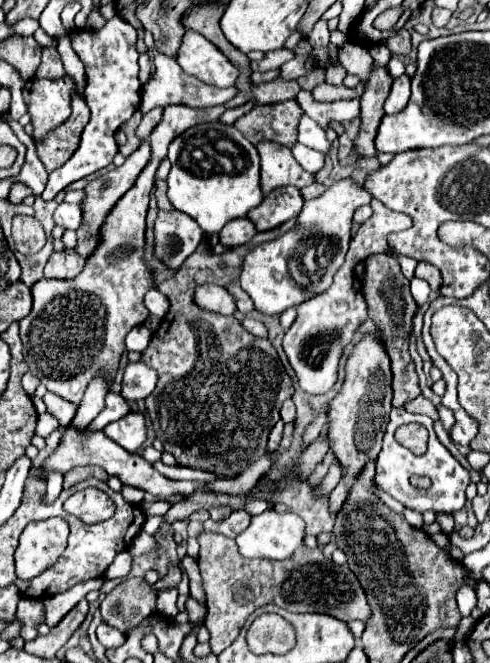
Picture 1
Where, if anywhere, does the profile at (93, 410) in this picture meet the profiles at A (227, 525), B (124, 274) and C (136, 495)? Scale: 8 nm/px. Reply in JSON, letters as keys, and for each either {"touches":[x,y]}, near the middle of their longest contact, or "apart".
{"A":"apart","B":{"touches":[87,388]},"C":"apart"}

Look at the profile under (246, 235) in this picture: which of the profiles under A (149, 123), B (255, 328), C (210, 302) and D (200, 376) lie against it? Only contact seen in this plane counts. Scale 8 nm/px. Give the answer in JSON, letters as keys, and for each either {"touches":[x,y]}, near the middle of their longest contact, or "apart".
{"A":"apart","B":"apart","C":"apart","D":{"touches":[237,246]}}

